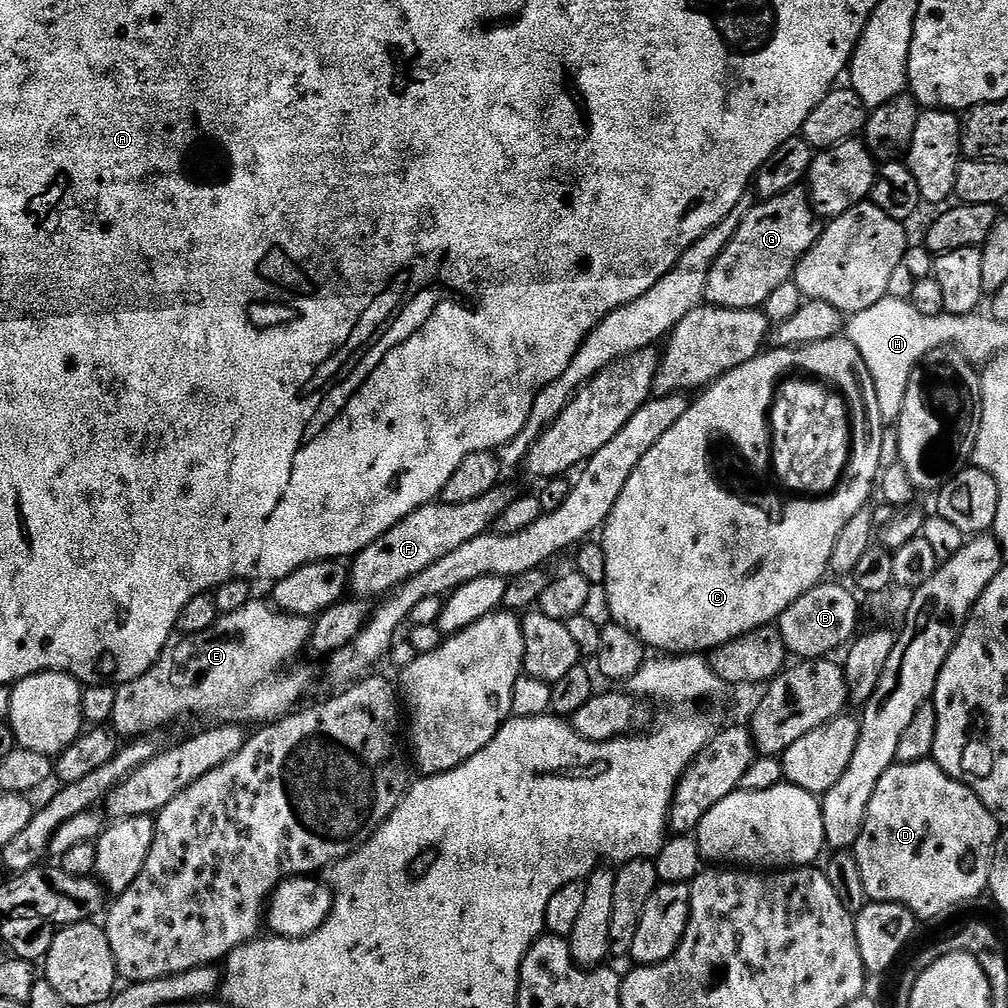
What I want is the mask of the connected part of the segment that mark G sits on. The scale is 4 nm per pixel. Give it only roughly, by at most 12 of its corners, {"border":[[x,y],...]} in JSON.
{"border":[[803,191],[760,200],[702,300],[760,308],[818,235]]}

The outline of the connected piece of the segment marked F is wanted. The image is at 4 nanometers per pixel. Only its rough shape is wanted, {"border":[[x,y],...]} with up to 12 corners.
{"border":[[521,489],[423,504],[351,557],[356,598],[380,598],[485,535]]}

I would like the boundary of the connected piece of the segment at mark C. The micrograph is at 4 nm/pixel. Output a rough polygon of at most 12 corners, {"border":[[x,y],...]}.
{"border":[[847,338],[709,384],[602,525],[609,617],[707,654],[825,579],[872,452],[821,504],[770,510],[748,447],[792,364],[848,388]]}

